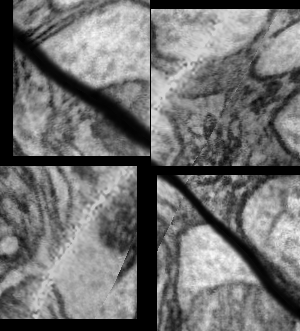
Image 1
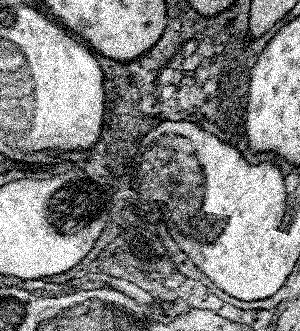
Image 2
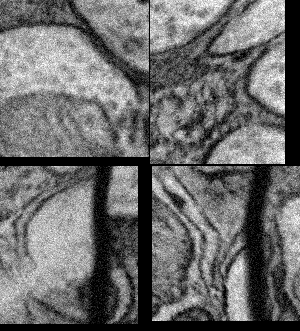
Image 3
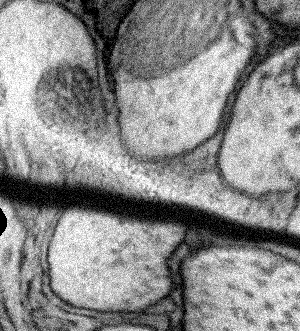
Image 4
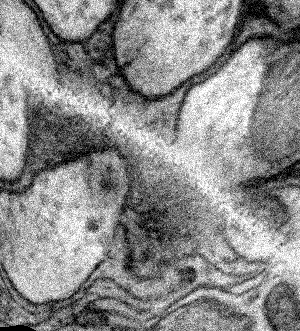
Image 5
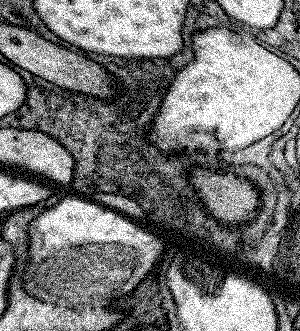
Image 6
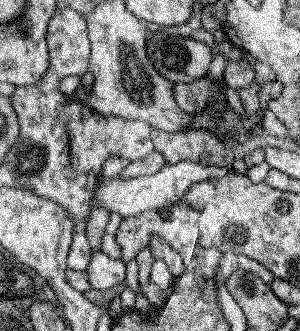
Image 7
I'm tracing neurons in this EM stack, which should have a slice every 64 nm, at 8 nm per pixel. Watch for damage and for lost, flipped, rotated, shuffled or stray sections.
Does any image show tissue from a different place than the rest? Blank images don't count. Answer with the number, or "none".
7

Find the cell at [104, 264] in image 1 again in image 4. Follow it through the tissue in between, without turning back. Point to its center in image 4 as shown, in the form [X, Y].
[47, 64]

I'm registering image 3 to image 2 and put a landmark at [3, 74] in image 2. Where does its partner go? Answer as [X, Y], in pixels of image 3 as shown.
[73, 124]

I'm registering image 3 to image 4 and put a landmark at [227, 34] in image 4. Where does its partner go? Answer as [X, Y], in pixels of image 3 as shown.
[103, 104]

